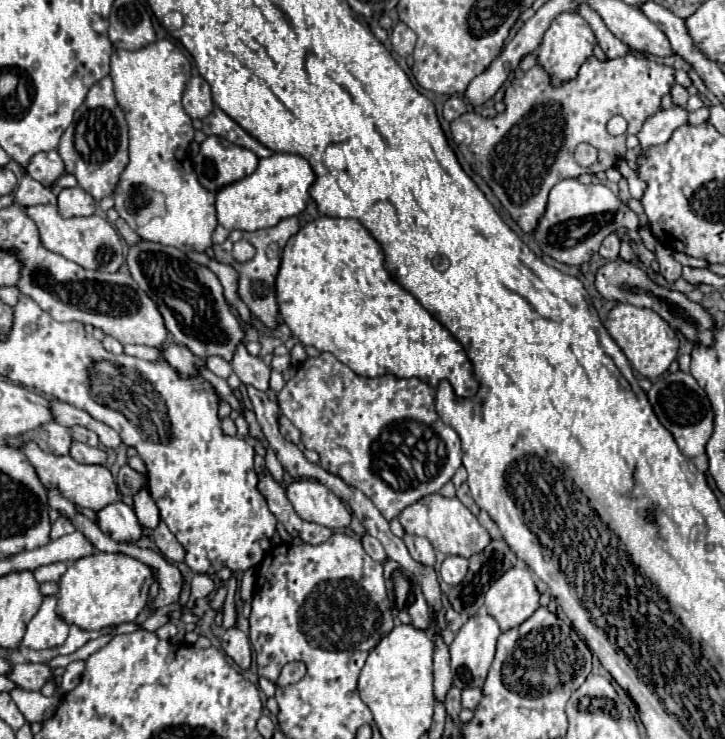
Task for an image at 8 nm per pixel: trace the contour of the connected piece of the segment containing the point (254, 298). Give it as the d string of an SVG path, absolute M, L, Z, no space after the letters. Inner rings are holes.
M292 216L292 218L284 218L280 220L276 226L272 228L264 228L264 230L256 230L256 232L240 232L234 230L226 242L222 244L214 244L212 252L214 252L214 260L232 266L238 272L238 296L240 300L250 308L250 312L270 330L276 330L280 324L280 308L278 308L278 300L276 300L276 276L280 270L280 262L282 262L282 250L286 246L286 242L290 240L290 236L294 236L300 230L300 218ZM238 240L248 240L254 248L256 248L256 256L250 262L236 262L232 258L232 244Z

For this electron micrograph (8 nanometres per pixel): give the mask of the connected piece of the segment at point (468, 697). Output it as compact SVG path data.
M464 688L462 690L462 706L464 708L474 710L478 706L480 698L482 698L482 690L480 688Z

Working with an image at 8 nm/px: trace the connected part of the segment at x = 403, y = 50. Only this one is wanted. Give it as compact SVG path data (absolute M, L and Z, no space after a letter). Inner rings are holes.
M398 22L398 24L394 26L394 30L392 30L390 40L392 40L392 48L394 48L396 54L400 54L400 56L406 58L406 56L410 56L410 54L414 52L416 34L414 34L406 24Z

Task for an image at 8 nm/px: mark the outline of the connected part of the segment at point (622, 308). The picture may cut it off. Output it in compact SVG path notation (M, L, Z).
M618 304L608 314L608 320L604 322L604 326L606 326L608 334L614 338L614 342L622 348L622 352L630 360L632 368L646 378L658 378L660 374L664 374L678 356L680 340L678 340L676 332L670 328L670 324L662 316L658 316L650 308Z

